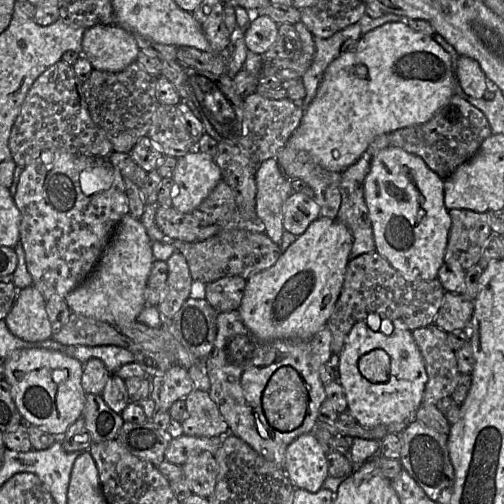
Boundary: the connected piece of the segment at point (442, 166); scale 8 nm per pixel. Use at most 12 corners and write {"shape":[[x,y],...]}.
{"shape":[[453,94],[429,121],[388,134],[443,179],[492,130]]}

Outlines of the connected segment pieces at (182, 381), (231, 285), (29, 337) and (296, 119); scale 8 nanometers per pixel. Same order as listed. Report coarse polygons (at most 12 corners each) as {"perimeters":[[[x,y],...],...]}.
{"perimeters":[[[172,366],[150,378],[149,397],[168,412],[194,390],[189,370]],[[224,276],[200,288],[218,312],[238,310],[247,279]],[[33,285],[17,290],[4,319],[28,342],[51,338],[46,300]],[[257,92],[243,100],[239,147],[254,165],[275,158],[305,111]]]}

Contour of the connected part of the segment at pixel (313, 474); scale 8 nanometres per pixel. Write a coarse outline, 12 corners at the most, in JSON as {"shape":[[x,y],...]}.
{"shape":[[313,433],[289,444],[284,469],[295,488],[315,493],[329,476]]}

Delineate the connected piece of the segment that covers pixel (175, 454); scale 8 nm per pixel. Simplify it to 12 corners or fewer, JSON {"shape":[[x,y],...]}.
{"shape":[[222,436],[171,438],[165,460],[182,466],[191,456],[215,454]]}

